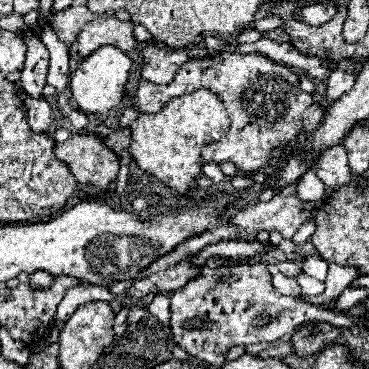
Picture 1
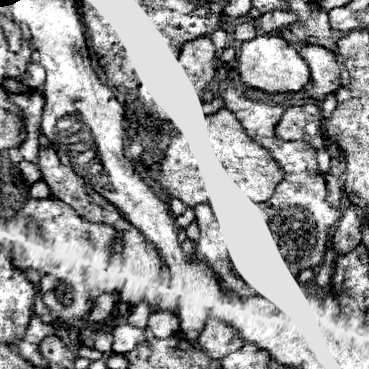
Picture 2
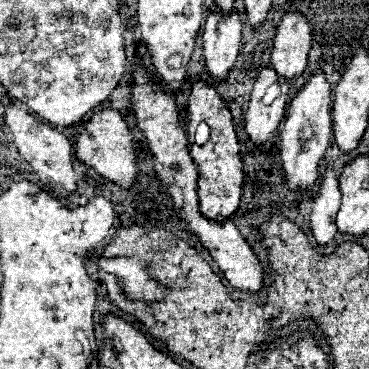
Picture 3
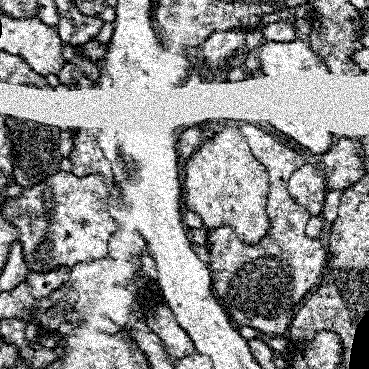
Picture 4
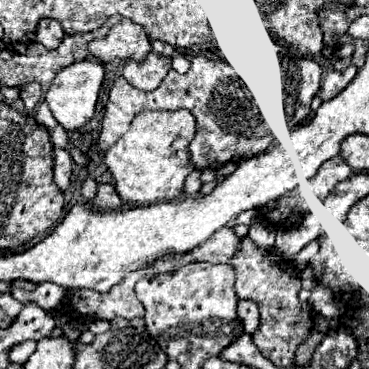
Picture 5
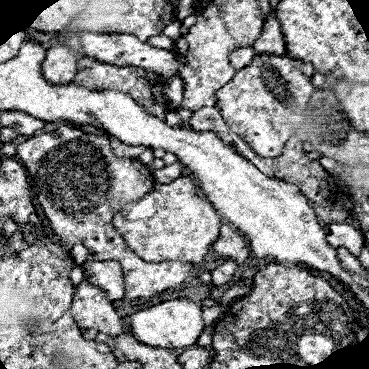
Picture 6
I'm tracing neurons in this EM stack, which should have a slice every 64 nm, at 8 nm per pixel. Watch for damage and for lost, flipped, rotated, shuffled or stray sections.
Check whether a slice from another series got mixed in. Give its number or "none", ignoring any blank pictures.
3

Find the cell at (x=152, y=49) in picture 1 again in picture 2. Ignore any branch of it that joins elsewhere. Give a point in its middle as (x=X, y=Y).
(x=302, y=122)

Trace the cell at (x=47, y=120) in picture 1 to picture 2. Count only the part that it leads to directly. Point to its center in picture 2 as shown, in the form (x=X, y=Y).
(x=241, y=1)

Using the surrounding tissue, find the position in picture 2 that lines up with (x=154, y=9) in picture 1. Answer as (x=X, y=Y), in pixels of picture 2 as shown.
(x=358, y=106)

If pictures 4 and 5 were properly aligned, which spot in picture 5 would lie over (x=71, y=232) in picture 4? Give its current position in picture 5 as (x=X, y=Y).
(x=209, y=302)

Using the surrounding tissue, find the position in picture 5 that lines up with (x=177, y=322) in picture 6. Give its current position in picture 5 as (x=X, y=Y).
(x=70, y=104)

